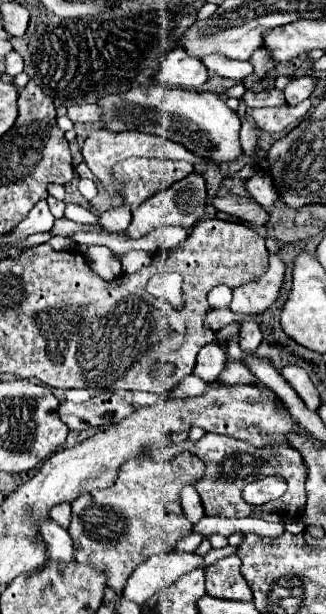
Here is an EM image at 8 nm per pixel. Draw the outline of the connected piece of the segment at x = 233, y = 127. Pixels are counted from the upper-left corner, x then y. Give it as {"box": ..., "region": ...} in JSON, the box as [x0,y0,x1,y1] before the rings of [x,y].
{"box":[99,84,243,164],"region":[[[155,84],[149,88],[131,88],[125,94],[111,94],[99,100],[103,106],[103,124],[113,132],[137,130],[151,132],[183,144],[189,152],[215,164],[235,162],[243,152],[239,144],[239,116],[227,108],[225,100],[215,92],[195,92]]]}

